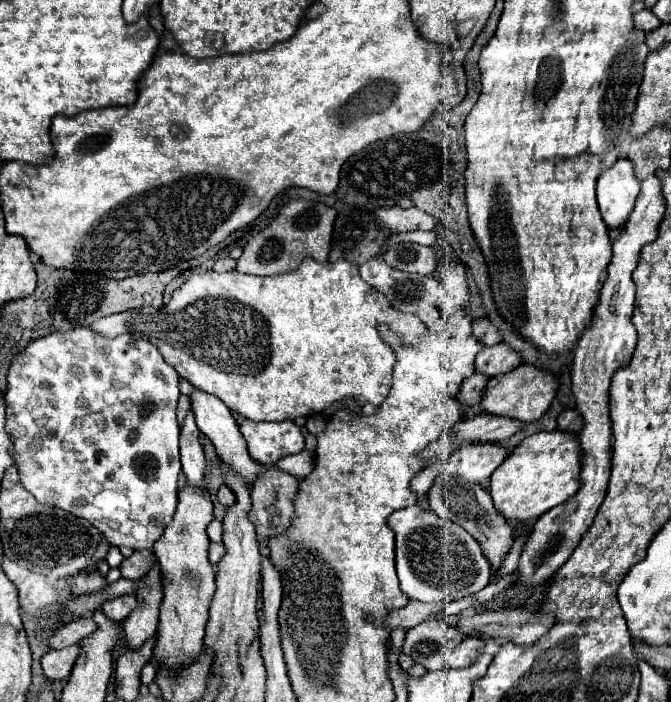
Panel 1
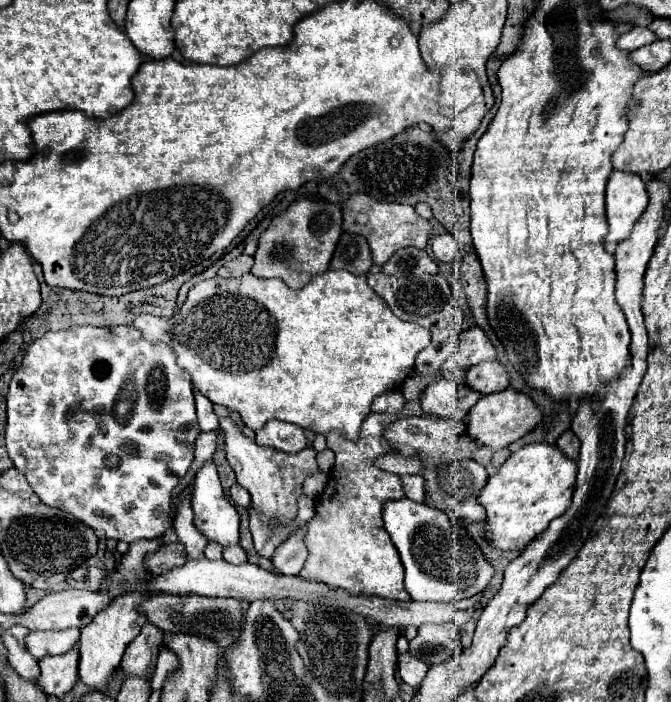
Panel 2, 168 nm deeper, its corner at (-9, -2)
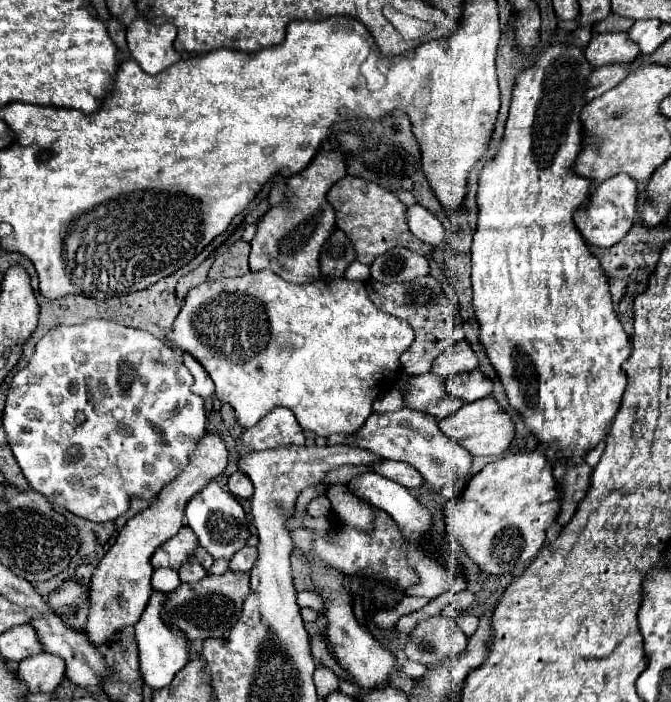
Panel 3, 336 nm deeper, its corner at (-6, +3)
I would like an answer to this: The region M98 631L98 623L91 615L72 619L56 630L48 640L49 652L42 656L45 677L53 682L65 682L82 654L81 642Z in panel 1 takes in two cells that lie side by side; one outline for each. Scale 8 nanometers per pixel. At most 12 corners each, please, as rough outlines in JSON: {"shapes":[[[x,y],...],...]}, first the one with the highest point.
{"shapes":[[[91,615],[72,619],[48,640],[50,649],[81,644],[98,631]],[[80,644],[50,649],[41,658],[45,677],[65,682],[82,654]]]}

